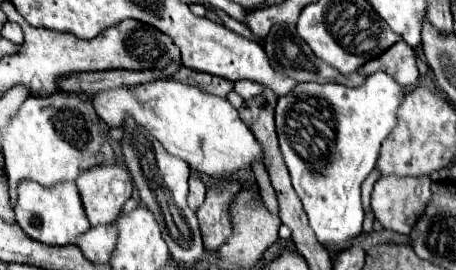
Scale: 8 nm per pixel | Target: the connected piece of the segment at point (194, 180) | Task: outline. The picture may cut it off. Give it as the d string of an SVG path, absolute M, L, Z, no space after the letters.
M192 174L190 176L190 192L188 192L188 206L196 212L198 206L204 202L204 194L206 194L206 186L202 182L200 176Z

